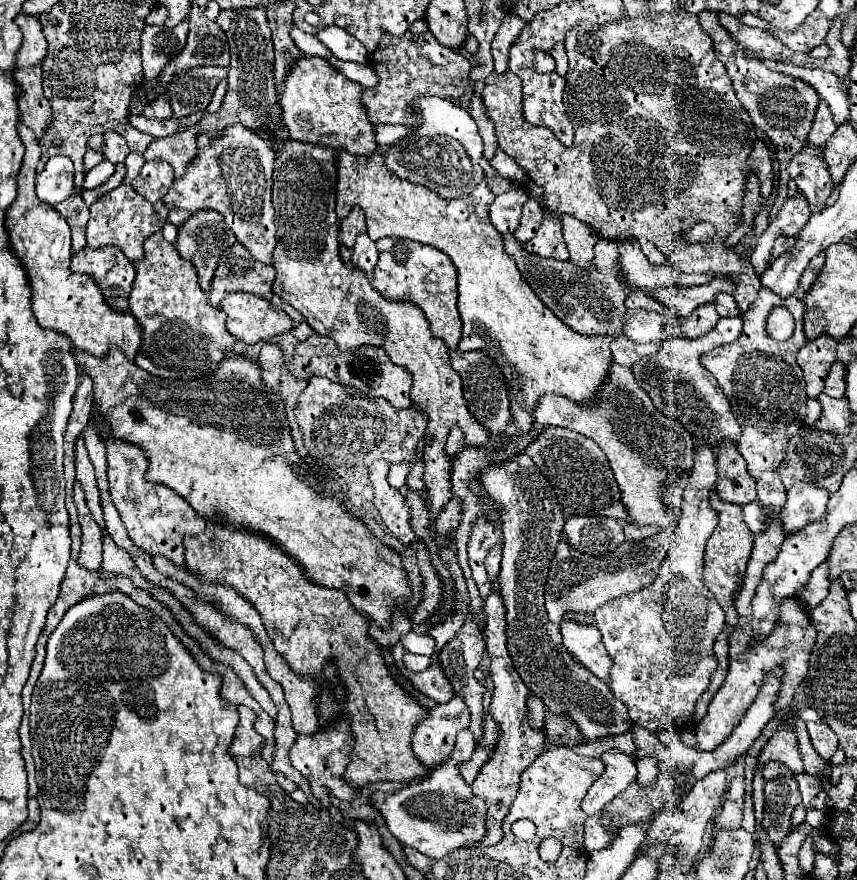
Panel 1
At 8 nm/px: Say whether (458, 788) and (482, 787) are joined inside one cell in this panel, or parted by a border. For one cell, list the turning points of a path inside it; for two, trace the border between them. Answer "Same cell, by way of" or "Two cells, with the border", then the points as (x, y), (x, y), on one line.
Two cells, with the border (485, 807), (483, 799), (475, 798), (475, 795), (471, 794), (471, 784), (466, 783), (466, 780), (462, 779), (462, 776), (459, 774), (458, 769)

